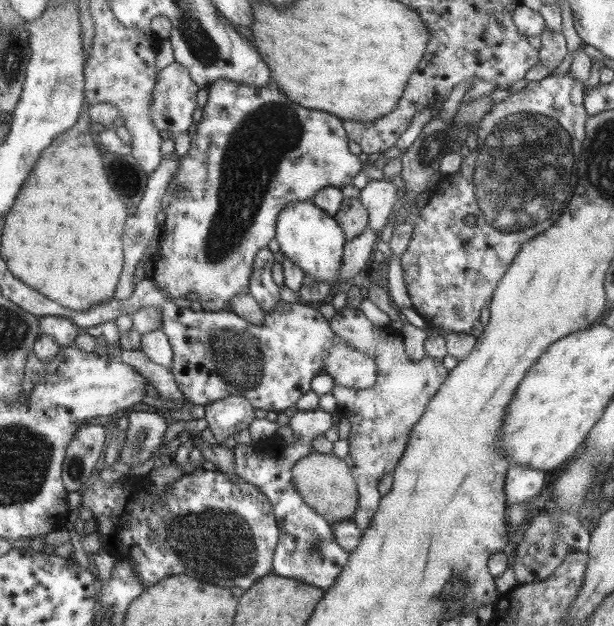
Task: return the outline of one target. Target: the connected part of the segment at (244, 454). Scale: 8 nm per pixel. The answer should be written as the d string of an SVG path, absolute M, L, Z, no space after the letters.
M318 408L297 411L288 421L296 440L285 444L275 460L261 460L261 450L255 444L240 443L232 450L234 474L266 495L277 519L279 534L278 544L274 549L272 573L324 590L329 589L337 580L343 566L349 560L349 552L344 551L334 539L333 526L306 505L294 486L293 468L295 462L301 460L302 456L312 452L310 440L323 435L327 428L333 427L331 424L333 422L329 413Z

